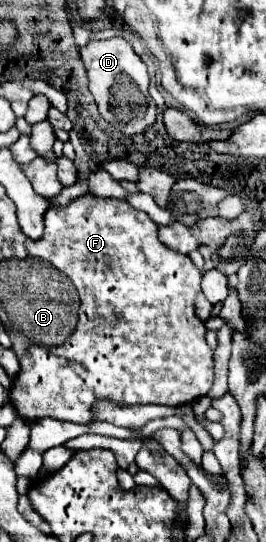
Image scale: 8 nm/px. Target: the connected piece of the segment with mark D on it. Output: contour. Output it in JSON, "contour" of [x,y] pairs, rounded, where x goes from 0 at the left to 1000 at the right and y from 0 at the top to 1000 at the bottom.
{"contour":[[[414,70],[346,74],[293,96],[316,114],[338,148],[338,170],[361,185],[376,214],[474,251],[541,244],[541,236],[556,236],[586,221],[586,192],[556,177],[564,144],[549,118],[511,103],[496,85],[466,70]]]}

